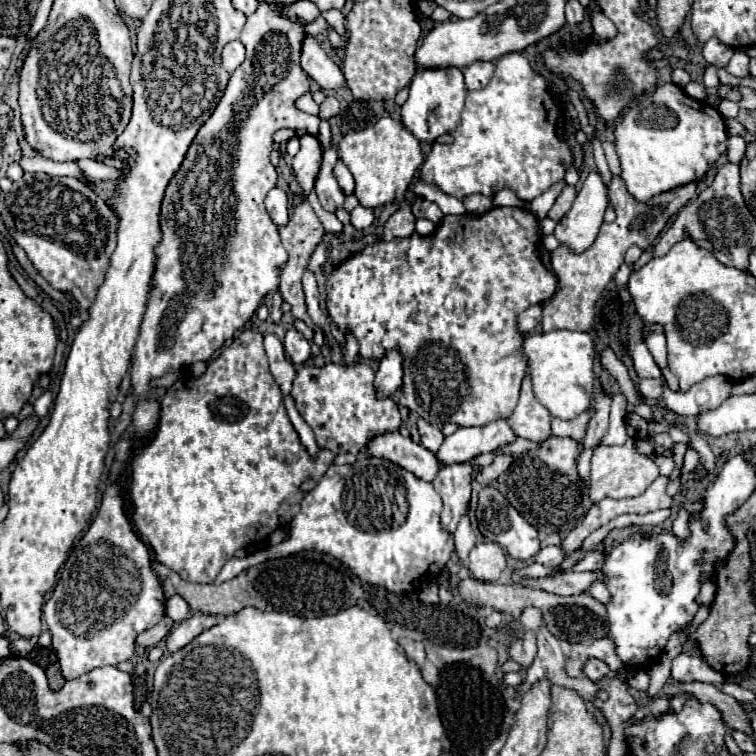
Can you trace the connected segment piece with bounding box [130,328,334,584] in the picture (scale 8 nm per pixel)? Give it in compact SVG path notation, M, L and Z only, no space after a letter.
M248 328L228 348L224 348L222 354L216 360L212 360L208 364L206 374L202 378L196 378L196 380L190 378L190 380L174 384L166 392L166 396L162 398L162 416L160 416L160 422L158 422L158 428L156 428L154 436L146 444L136 448L134 454L132 454L132 492L130 492L130 496L132 496L132 504L134 504L134 514L132 514L134 526L136 526L138 534L140 534L140 538L154 550L154 558L160 564L172 568L182 580L188 580L188 582L212 584L216 580L216 576L220 574L222 566L234 556L236 550L248 548L248 546L258 544L262 540L268 540L268 536L276 528L290 524L292 518L298 514L300 502L308 494L306 490L302 490L302 484L308 478L312 478L314 482L320 482L324 478L326 470L330 468L330 464L334 462L334 454L326 452L326 450L318 450L316 458L312 458L308 454L306 446L300 442L300 436L294 430L294 426L292 426L292 422L290 422L290 418L286 414L282 390L276 384L274 376L270 374L268 356L266 356L262 340L264 338L262 338L260 332L256 332L254 328Z

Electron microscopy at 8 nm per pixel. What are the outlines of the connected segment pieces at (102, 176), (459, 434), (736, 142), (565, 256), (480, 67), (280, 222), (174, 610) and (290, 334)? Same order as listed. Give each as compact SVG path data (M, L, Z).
M76 160L76 164L92 180L108 180L108 178L116 180L116 178L120 178L120 172L114 166L108 166L104 162L96 162L96 160Z
M496 420L486 426L458 428L452 436L444 440L436 458L442 462L442 466L452 462L466 462L484 452L494 452L498 448L504 448L514 440L516 434L506 420Z
M730 136L728 138L728 148L726 148L726 156L732 164L740 164L742 158L746 154L746 140L740 136Z
M612 176L612 182L608 184L608 198L610 198L612 206L618 208L616 220L610 224L608 222L602 224L594 246L590 250L586 250L582 256L574 256L566 246L558 246L552 252L550 262L552 262L552 272L558 278L558 286L556 286L556 296L546 300L542 306L544 308L542 310L544 332L552 332L552 330L590 332L594 328L596 302L598 302L600 294L604 292L604 288L608 286L608 282L618 272L618 268L622 266L626 250L630 246L640 246L642 250L650 250L654 246L658 234L662 232L662 228L670 220L670 216L674 216L682 206L686 206L686 202L690 202L696 196L696 190L702 182L704 180L688 182L688 184L676 186L668 192L656 194L648 202L638 202L626 192L622 178Z
M476 60L474 64L462 68L464 72L464 80L466 80L466 88L468 90L480 90L488 84L488 80L492 78L494 72L494 62L488 60Z
M272 188L268 192L266 210L276 226L284 226L288 222L288 198L282 188Z
M174 594L172 598L168 598L166 602L166 616L170 616L174 622L180 622L188 616L188 604L182 596Z
M290 328L284 338L284 352L296 366L300 366L310 360L310 342L296 328Z

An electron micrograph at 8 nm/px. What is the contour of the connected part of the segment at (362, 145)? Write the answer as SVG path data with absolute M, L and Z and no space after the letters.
M390 116L380 118L374 126L368 126L358 132L348 132L338 142L338 154L340 160L350 168L356 180L356 198L361 205L356 206L350 212L354 228L368 228L374 222L374 214L370 208L384 206L396 198L402 198L408 190L410 182L414 180L420 164L424 162L424 152L420 148L420 142L402 122L392 120Z

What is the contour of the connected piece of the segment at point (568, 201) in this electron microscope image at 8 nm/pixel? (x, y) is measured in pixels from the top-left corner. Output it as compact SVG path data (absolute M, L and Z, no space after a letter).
M566 186L566 188L562 190L562 194L556 198L554 206L550 208L548 218L552 218L554 222L560 222L560 220L562 220L562 216L570 210L570 206L572 206L574 198L576 198L576 190L574 190L574 186Z

